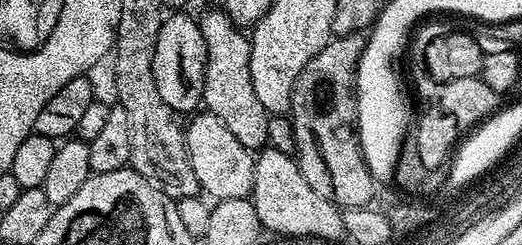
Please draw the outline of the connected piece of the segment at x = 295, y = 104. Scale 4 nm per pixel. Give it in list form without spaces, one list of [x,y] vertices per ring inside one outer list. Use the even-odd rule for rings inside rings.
[[[352,32],[346,36],[333,36],[329,44],[323,46],[323,50],[319,50],[319,54],[315,54],[315,58],[311,58],[311,62],[307,62],[307,66],[303,66],[303,70],[295,82],[295,90],[291,94],[291,106],[288,110],[288,115],[293,121],[295,142],[297,143],[295,159],[297,165],[301,168],[303,178],[307,178],[308,184],[310,184],[317,193],[323,194],[323,198],[327,198],[342,210],[346,208],[364,208],[374,203],[373,191],[375,191],[375,185],[371,174],[367,170],[365,156],[361,153],[361,142],[357,139],[357,63],[360,62],[362,54],[365,53],[366,39],[367,36],[365,32]]]

